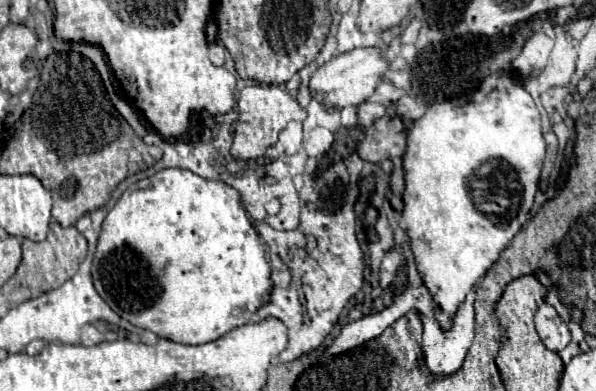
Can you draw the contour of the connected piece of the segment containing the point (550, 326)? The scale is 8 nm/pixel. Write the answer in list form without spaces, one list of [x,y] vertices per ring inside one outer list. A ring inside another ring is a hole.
[[[542,303],[534,315],[536,331],[550,351],[562,351],[570,343],[570,331],[560,315],[548,303]]]

